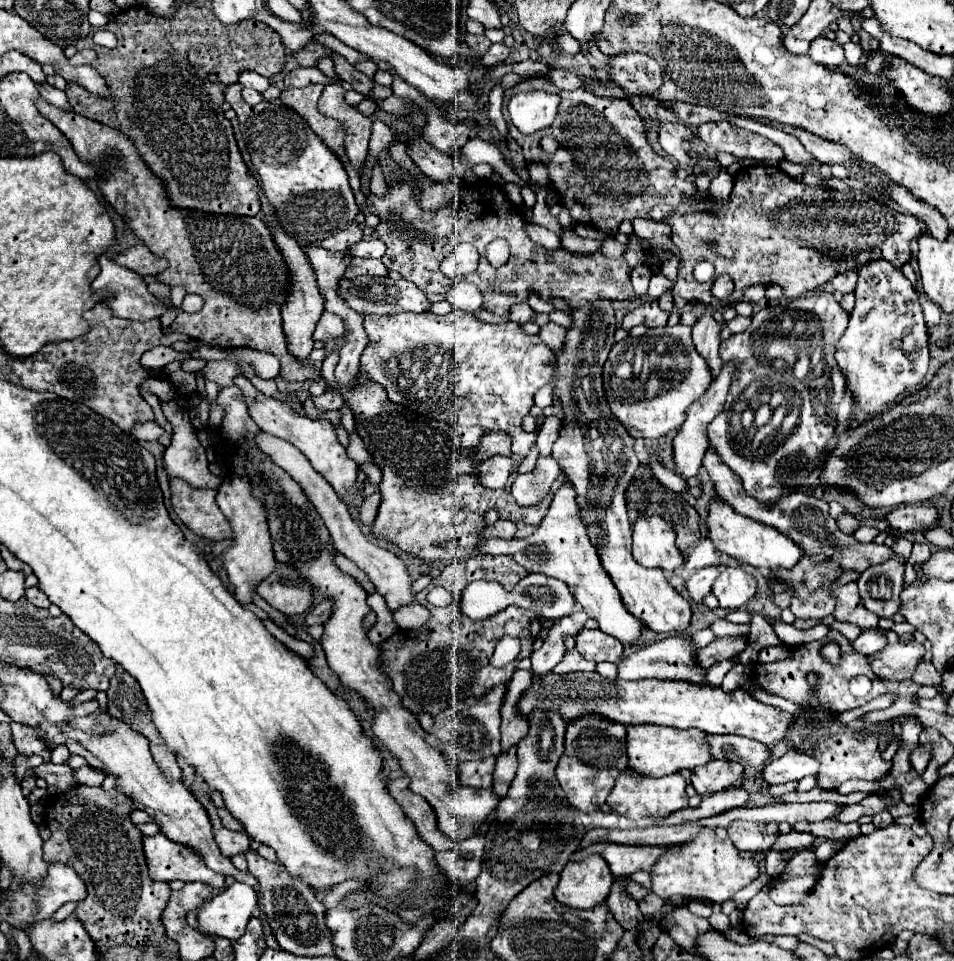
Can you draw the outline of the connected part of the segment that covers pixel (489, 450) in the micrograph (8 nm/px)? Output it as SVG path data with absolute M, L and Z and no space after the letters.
M488 432L486 438L480 442L480 454L478 460L486 460L496 454L510 454L510 436L506 432Z

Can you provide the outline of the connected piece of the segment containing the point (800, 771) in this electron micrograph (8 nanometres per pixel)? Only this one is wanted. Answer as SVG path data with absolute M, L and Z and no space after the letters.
M790 748L782 758L772 760L762 768L762 776L768 784L784 784L792 780L802 780L808 774L816 774L820 768L814 756L808 752L800 752L798 748Z

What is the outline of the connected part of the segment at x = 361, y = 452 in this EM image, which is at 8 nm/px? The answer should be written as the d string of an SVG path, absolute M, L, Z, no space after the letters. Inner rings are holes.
M354 432L350 434L350 442L348 442L348 446L346 446L346 452L348 452L348 456L350 456L354 462L358 462L358 464L362 464L362 462L370 460L368 452L364 450L364 444L362 444L360 436L358 436L358 434L354 434Z

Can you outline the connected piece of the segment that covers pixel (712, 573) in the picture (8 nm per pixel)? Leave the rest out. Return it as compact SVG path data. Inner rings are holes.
M704 568L704 570L698 570L688 582L686 582L686 588L688 588L688 594L690 598L696 602L696 604L702 604L702 600L710 594L710 588L712 588L712 582L718 578L718 570L716 568Z

